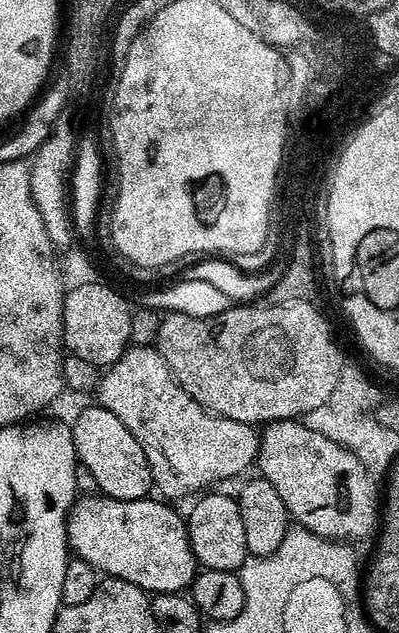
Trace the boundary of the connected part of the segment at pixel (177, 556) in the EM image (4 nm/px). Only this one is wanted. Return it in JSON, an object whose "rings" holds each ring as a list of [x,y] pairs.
{"rings":[[[103,494],[81,495],[72,501],[66,513],[68,547],[97,573],[125,579],[148,594],[183,593],[198,571],[188,544],[186,520],[167,508],[163,499],[152,499],[115,500]]]}

